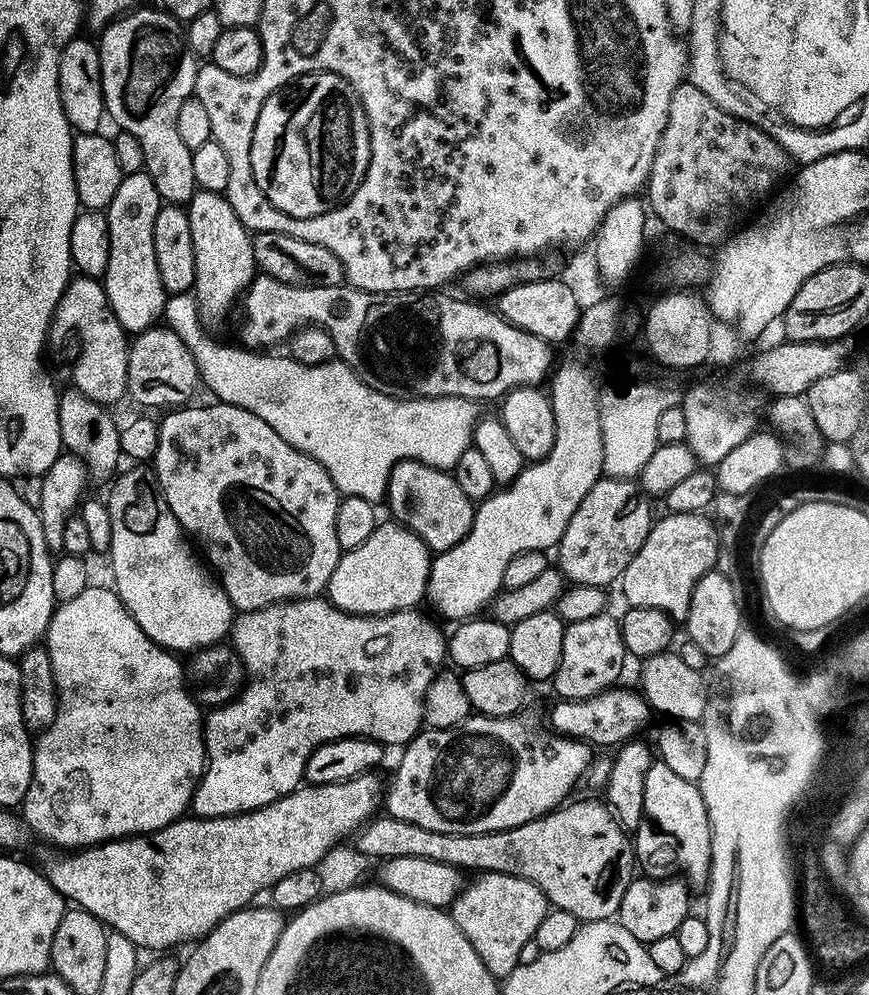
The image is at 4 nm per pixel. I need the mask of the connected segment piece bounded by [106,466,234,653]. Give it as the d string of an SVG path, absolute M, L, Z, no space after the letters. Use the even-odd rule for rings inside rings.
M132 466L129 472L121 471L111 485L112 493L106 496L112 527L114 591L155 644L171 652L196 652L221 643L231 633L234 609L215 575L210 574L186 539L170 506L150 479L149 469L147 472L144 468Z

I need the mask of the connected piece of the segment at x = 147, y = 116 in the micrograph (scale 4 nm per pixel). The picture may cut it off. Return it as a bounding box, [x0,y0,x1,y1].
[98,6,198,206]

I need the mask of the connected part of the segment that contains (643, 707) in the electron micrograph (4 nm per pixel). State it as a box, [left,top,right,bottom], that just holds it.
[550,687,652,748]

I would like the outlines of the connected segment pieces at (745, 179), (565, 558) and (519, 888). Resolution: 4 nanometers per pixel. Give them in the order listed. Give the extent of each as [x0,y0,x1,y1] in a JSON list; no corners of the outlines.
[[646,82,790,246],[554,478,654,589],[450,872,550,978]]

